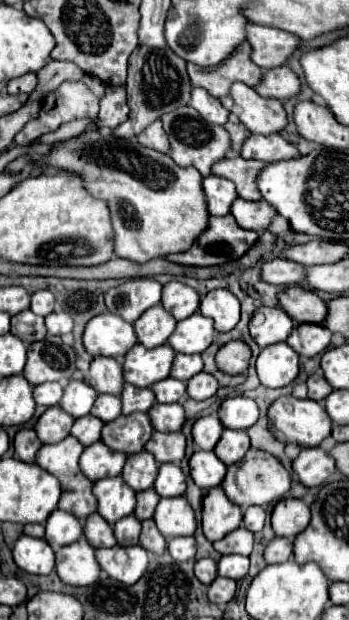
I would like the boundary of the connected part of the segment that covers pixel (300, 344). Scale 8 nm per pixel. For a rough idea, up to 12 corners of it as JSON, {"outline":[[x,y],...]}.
{"outline":[[296,325],[286,343],[314,357],[330,345],[330,329]]}

